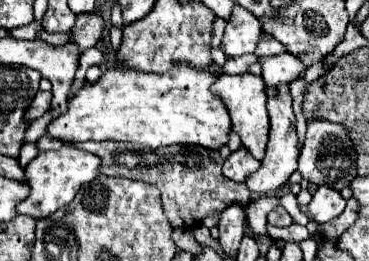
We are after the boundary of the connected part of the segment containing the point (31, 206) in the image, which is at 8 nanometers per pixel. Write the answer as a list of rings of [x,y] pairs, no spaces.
[[[62,145],[58,151],[40,151],[28,165],[26,165],[26,175],[24,181],[30,185],[30,195],[18,203],[16,213],[28,215],[34,219],[46,219],[46,215],[52,215],[70,199],[74,199],[76,191],[84,185],[90,183],[100,175],[100,157],[94,153],[82,151],[74,145]]]

